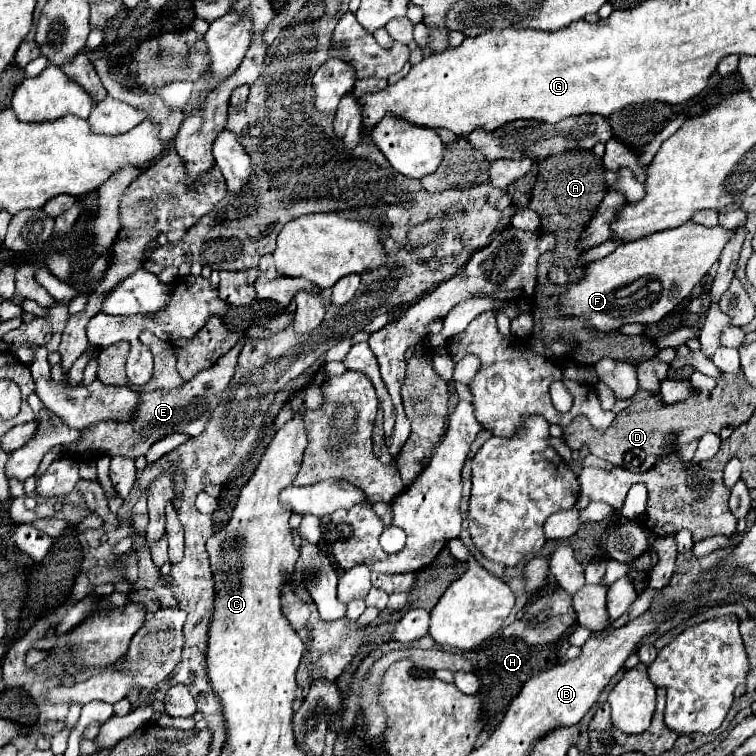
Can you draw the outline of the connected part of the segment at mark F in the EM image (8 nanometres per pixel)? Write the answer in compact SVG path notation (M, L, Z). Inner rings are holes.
M686 222L678 228L622 244L606 258L588 264L582 280L560 294L560 312L562 316L584 318L598 332L620 330L632 322L654 324L670 314L708 274L732 234L734 230L724 230L722 226L706 228ZM626 286L630 286L630 292L620 292Z

